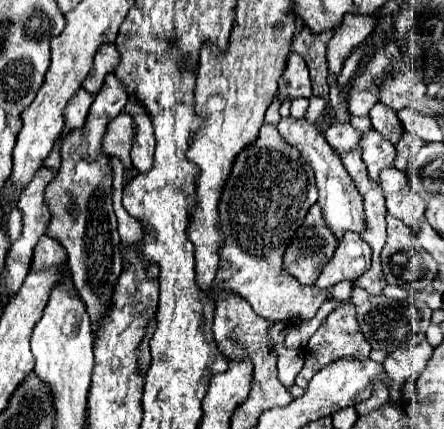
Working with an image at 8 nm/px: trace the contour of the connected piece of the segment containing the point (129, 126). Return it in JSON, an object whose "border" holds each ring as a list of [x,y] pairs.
{"border":[[[121,112],[117,118],[113,118],[107,124],[107,132],[103,136],[101,152],[107,154],[107,156],[119,156],[123,160],[125,168],[129,168],[131,166],[129,148],[131,148],[131,142],[133,142],[133,130],[135,130],[133,118],[129,114]]]}

